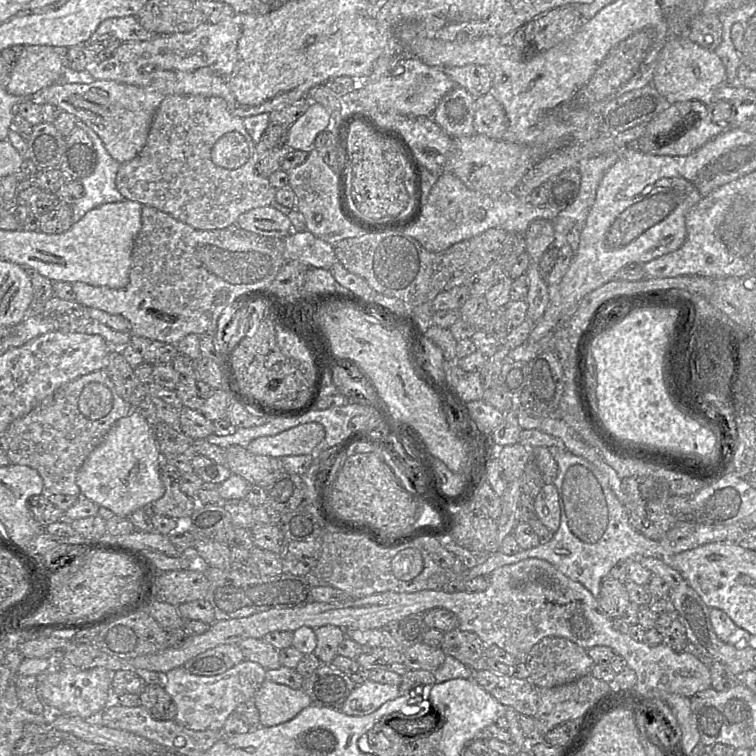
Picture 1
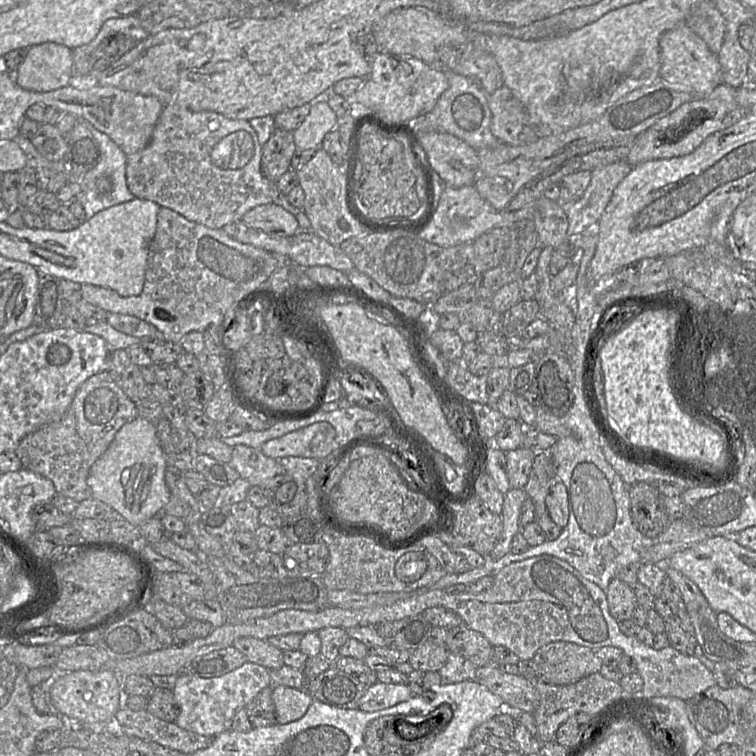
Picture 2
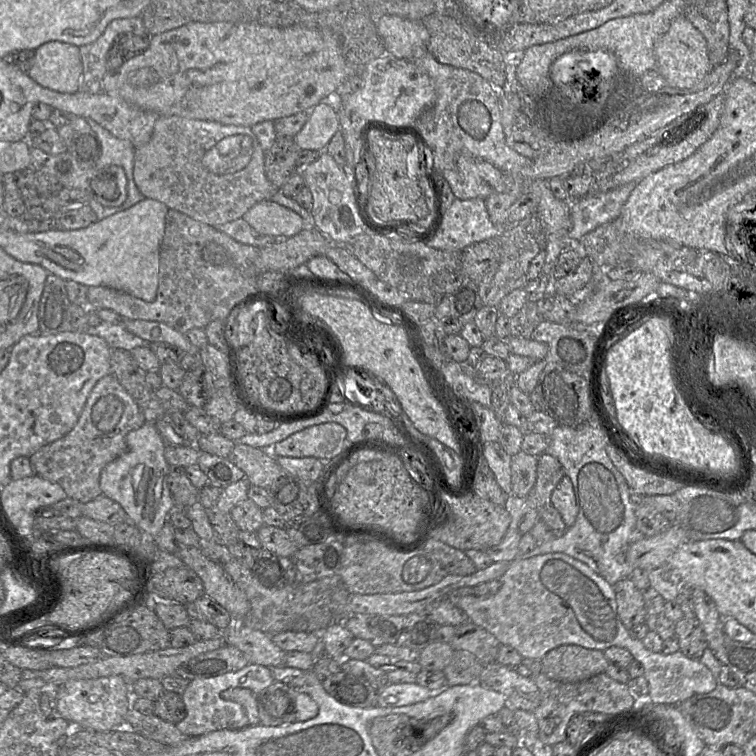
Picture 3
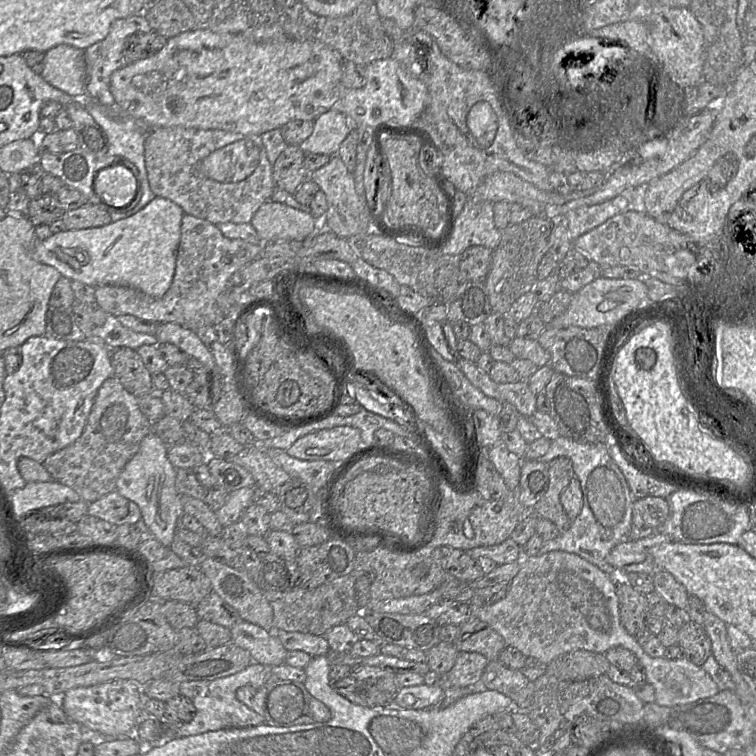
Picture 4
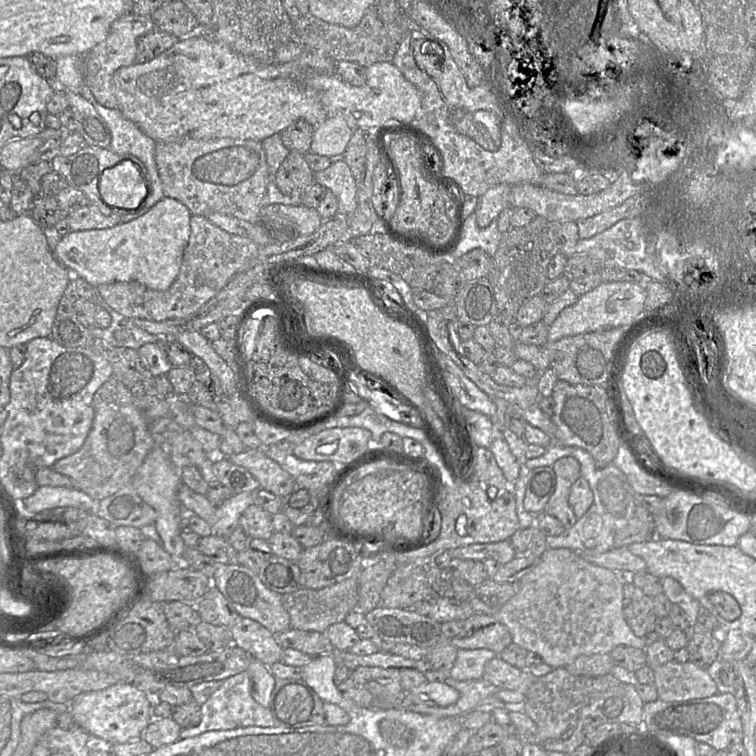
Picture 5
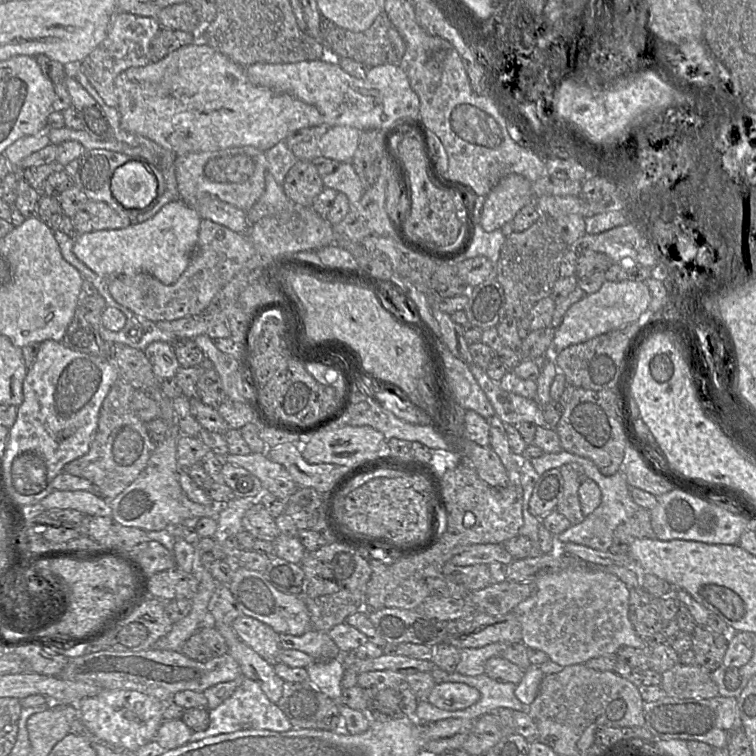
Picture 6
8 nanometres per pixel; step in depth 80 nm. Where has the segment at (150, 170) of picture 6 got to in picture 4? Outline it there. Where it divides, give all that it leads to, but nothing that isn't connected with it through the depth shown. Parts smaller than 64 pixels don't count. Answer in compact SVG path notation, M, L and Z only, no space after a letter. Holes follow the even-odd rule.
M118 163L96 174L93 190L102 203L114 208L125 208L137 198L139 183L127 166Z

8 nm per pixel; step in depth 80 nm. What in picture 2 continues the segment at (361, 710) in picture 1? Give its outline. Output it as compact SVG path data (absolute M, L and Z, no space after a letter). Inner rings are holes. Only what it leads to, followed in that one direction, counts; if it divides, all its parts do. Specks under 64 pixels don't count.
M377 681L368 687L360 698L357 708L366 712L374 712L392 707L413 697L408 684L383 683Z

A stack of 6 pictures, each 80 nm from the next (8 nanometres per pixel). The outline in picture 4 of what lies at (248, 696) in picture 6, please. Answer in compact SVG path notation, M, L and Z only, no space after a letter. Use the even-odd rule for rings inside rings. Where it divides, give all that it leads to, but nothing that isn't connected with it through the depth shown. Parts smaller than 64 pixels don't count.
M252 662L236 674L210 681L207 687L191 700L195 707L195 716L191 721L178 725L176 736L187 737L225 728L245 728L264 723L262 715L237 699L236 691L243 686L263 687L271 678L271 668Z

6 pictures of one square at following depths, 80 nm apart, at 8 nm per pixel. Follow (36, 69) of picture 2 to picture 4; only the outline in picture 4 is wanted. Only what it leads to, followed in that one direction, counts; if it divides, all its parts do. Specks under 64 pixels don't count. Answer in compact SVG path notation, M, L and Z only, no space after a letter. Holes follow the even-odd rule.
M58 45L47 52L40 76L51 86L74 97L86 93L86 62L84 50Z

